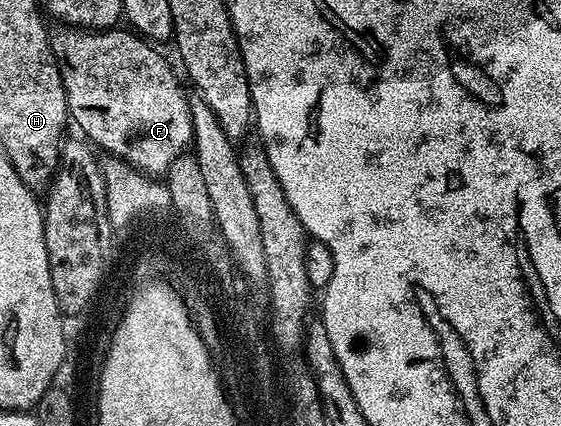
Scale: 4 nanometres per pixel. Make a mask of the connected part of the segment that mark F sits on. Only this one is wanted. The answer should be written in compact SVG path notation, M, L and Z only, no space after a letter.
M72 26L58 29L51 39L67 94L70 121L77 123L86 132L84 135L98 149L109 152L110 157L125 160L150 178L164 177L172 163L186 155L194 143L190 97L181 89L182 77L173 73L172 66L150 41L132 30L121 26L104 30Z

